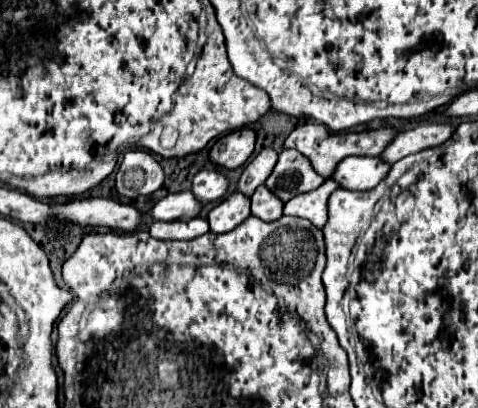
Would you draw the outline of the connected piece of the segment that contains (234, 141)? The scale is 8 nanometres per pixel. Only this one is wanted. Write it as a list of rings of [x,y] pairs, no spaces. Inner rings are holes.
[[[239,129],[219,137],[209,155],[213,163],[227,169],[235,169],[241,167],[251,157],[253,149],[255,149],[255,131]]]

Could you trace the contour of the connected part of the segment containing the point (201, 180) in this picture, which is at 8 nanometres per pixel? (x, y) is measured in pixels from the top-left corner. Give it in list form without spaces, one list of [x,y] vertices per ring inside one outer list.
[[[199,171],[193,179],[193,195],[203,201],[217,201],[221,199],[229,189],[229,179],[219,171]]]

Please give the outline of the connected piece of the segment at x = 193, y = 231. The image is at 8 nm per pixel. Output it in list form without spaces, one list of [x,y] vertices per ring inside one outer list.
[[[195,217],[191,221],[155,221],[149,233],[157,239],[195,239],[209,231],[207,219]]]

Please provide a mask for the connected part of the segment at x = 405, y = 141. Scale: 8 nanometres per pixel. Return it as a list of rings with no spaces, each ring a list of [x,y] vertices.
[[[427,123],[427,125],[417,125],[411,129],[405,129],[399,133],[399,137],[381,153],[381,159],[387,163],[395,163],[407,155],[419,153],[429,147],[437,147],[445,143],[453,133],[457,125],[453,123]]]

